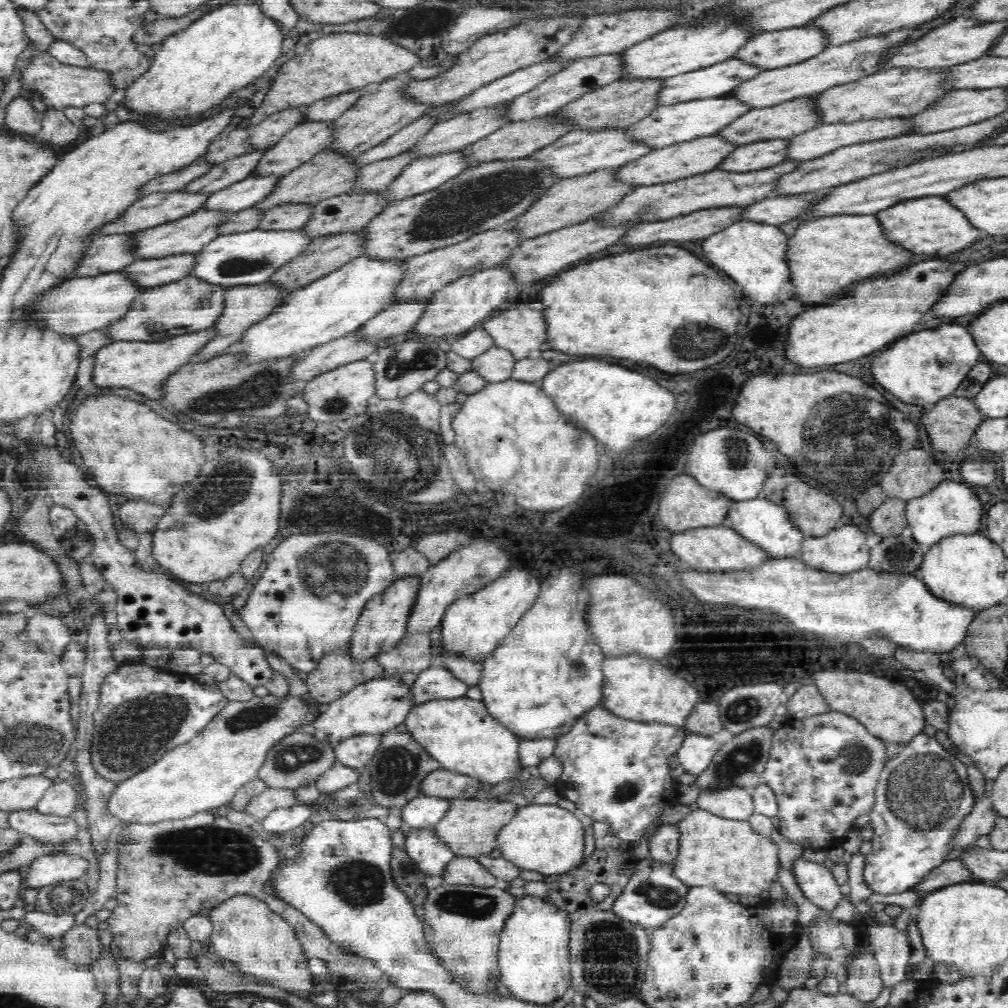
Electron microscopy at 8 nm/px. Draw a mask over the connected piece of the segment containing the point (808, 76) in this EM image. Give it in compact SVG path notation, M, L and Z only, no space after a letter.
M886 31L856 37L845 43L828 45L822 52L811 56L808 60L762 71L756 78L748 80L731 94L752 103L752 108L760 108L807 94L822 93L829 88L853 83L886 69L886 65L894 59L894 52L906 44L908 36L904 40L902 38L890 40L890 31Z

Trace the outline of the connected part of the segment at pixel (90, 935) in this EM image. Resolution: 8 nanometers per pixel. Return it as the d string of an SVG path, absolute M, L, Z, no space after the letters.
M84 922L69 928L60 937L58 944L65 952L66 958L76 964L91 964L101 946L96 928Z

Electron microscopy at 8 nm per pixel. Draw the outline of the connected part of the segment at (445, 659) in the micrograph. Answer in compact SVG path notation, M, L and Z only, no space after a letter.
M444 639L438 640L440 664L453 672L460 680L466 681L470 686L476 685L483 669L483 661L472 659L462 651L454 651L444 647Z

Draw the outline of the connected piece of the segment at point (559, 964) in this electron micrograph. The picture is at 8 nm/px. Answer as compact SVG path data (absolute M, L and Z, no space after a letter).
M535 896L519 898L512 916L506 920L504 930L499 936L499 980L508 992L518 1000L528 1004L551 1006L560 998L568 998L571 989L571 966L569 963L570 919L567 912L560 911L552 904L544 903Z

